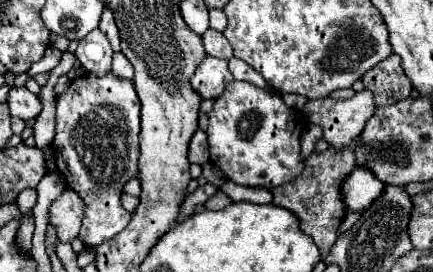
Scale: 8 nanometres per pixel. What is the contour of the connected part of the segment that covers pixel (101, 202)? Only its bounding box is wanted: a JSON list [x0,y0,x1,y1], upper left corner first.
[52,72,140,248]

